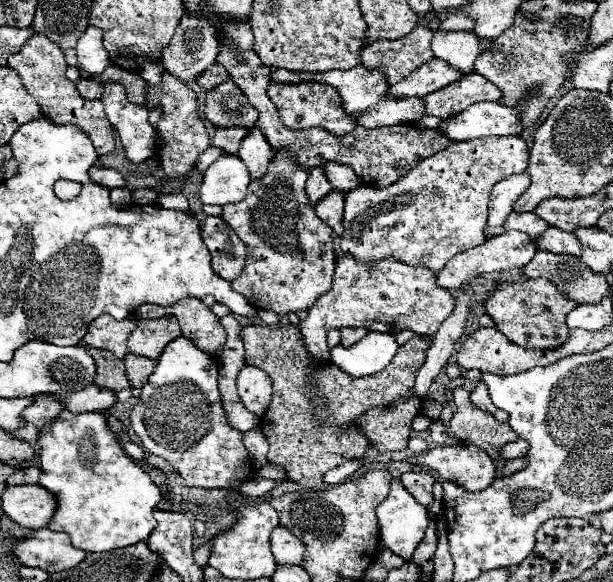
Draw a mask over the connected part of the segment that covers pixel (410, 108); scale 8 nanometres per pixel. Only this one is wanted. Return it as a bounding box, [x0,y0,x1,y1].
[270,65,424,129]

